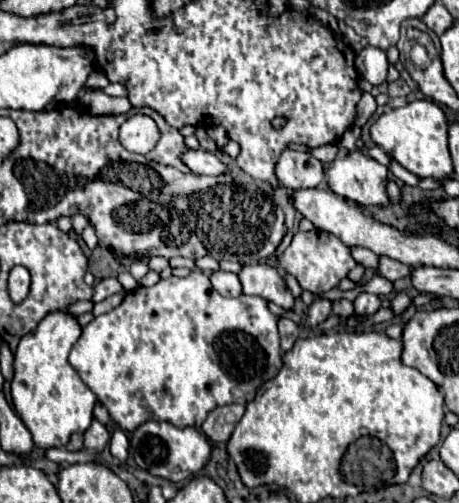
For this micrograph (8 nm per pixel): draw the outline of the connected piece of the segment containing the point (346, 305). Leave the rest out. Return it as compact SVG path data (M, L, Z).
M346 298L334 302L334 314L342 316L342 318L348 318L348 316L354 314L354 304L350 300L346 300Z

